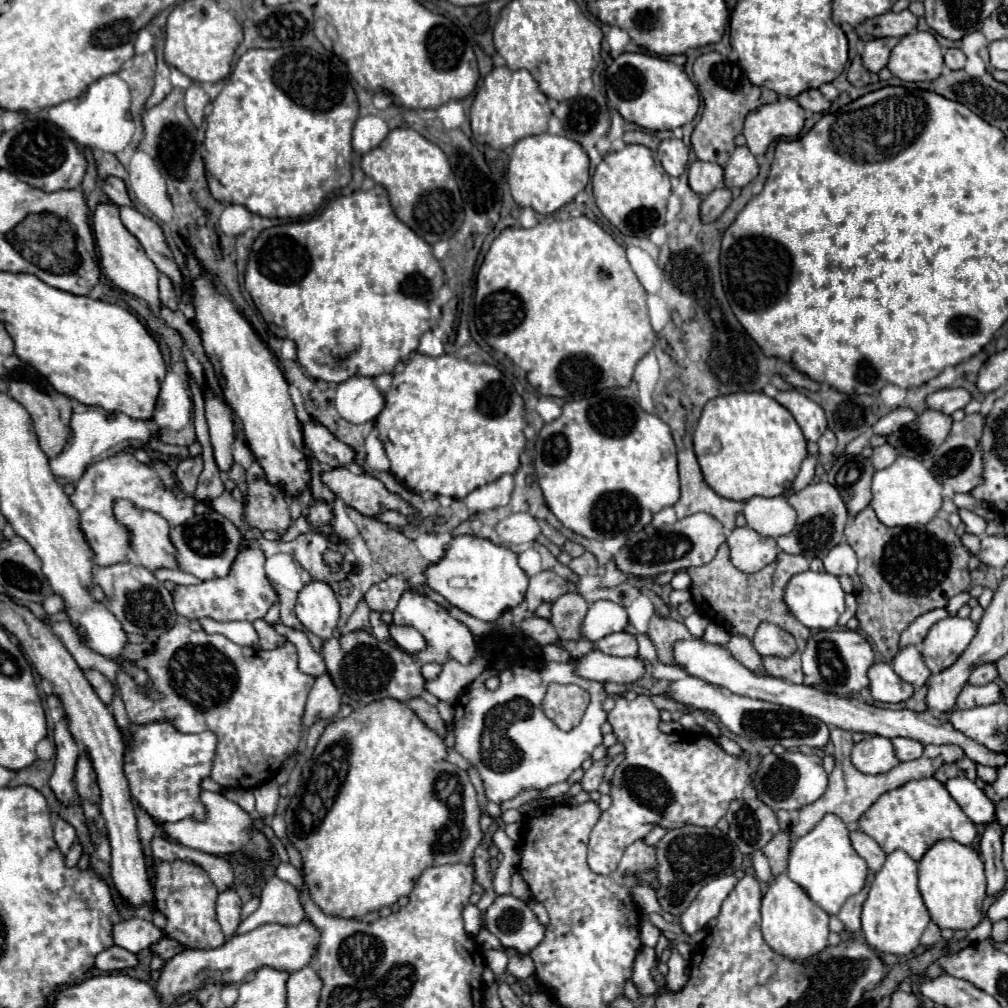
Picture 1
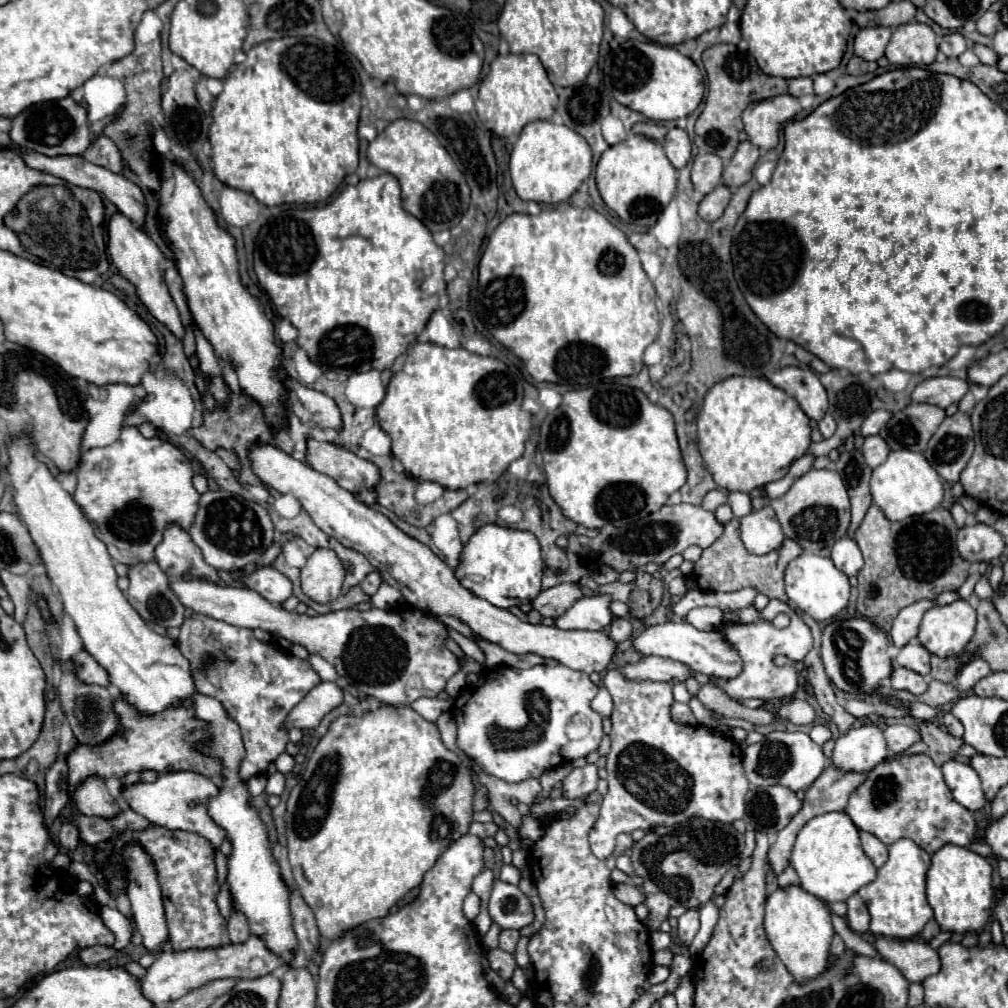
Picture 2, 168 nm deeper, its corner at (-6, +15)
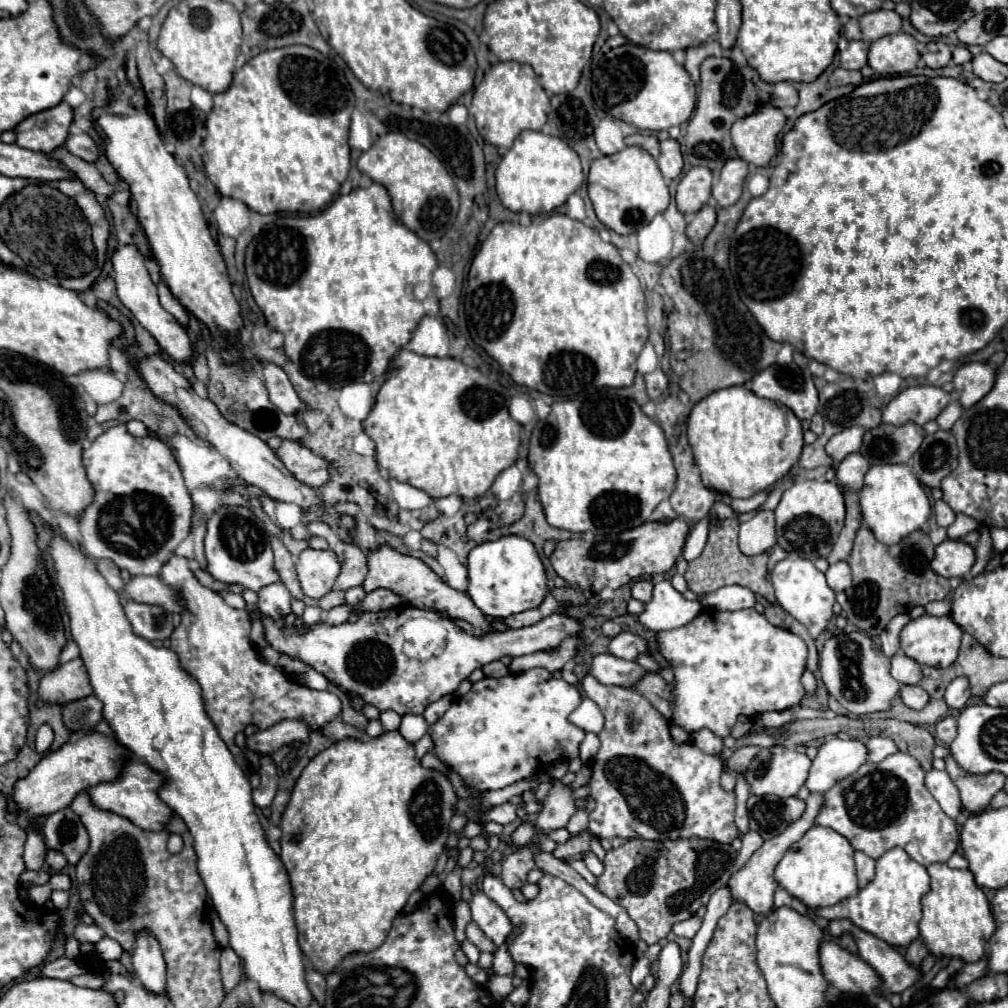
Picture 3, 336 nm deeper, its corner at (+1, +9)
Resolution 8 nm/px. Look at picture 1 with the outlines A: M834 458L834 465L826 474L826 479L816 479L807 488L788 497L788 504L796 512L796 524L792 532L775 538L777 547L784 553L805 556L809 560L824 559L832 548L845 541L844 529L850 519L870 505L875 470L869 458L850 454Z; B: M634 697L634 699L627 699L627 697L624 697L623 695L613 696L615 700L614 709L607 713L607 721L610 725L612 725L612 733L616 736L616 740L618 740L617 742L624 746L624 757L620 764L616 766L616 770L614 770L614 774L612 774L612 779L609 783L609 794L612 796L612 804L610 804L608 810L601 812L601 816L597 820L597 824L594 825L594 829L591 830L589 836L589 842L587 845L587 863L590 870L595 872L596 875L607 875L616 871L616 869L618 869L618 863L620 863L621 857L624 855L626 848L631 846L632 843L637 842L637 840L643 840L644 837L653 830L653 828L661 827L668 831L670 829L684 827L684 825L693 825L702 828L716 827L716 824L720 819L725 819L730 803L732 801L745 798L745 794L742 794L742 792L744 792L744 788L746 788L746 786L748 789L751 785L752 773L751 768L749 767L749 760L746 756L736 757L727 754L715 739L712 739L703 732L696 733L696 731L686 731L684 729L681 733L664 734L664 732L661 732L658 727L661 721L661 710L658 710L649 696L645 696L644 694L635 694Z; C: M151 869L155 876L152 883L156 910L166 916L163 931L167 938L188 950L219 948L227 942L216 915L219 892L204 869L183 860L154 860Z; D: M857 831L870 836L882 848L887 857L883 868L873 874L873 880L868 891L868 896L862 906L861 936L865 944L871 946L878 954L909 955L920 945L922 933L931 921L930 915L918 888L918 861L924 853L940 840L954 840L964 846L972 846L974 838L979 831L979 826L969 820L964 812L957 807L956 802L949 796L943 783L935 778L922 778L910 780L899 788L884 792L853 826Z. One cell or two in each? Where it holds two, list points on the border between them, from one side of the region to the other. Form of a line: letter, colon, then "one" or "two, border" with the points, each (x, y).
A: two, border (825, 479), (839, 493), (850, 518)
B: one
C: one
D: two, border (887, 855), (894, 849), (901, 848), (917, 861)

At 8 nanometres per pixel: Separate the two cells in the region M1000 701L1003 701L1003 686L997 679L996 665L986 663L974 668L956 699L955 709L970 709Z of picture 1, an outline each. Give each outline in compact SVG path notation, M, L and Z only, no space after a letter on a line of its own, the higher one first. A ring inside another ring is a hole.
M986 663L981 664L980 667L974 668L971 676L968 678L968 684L983 686L997 680L997 669L995 663Z
M999 680L983 686L966 683L956 699L955 709L970 709L980 705L996 704L1003 701L1003 686Z

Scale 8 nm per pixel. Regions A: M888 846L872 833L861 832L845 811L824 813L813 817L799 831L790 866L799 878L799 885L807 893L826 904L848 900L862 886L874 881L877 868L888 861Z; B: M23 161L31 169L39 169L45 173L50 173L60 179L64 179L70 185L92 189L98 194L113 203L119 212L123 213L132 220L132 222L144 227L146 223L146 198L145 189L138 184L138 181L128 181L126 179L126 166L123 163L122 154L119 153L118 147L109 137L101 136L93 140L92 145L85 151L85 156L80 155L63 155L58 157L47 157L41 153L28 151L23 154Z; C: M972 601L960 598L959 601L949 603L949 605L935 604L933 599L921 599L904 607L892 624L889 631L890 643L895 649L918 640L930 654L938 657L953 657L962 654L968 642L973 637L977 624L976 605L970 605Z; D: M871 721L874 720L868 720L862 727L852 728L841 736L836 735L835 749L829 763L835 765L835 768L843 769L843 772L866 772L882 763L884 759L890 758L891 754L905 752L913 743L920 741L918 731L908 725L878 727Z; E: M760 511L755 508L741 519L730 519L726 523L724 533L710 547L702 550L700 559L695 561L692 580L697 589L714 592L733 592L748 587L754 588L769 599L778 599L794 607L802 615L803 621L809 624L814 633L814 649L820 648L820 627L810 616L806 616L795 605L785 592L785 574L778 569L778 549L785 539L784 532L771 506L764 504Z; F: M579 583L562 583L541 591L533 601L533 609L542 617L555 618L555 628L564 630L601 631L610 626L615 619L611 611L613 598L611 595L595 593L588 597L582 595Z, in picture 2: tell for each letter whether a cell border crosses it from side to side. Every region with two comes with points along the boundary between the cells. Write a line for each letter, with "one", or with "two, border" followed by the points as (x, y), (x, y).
A: two, border (860, 831), (858, 834), (861, 848), (876, 868)
B: two, border (84, 158), (113, 172), (125, 173)
C: two, border (935, 605), (922, 616), (916, 635), (917, 639)
D: two, border (884, 727), (883, 735), (890, 754)
E: two, border (739, 520), (740, 540), (749, 552), (760, 555), (770, 550), (773, 551)
F: two, border (583, 597), (578, 598), (555, 618)

